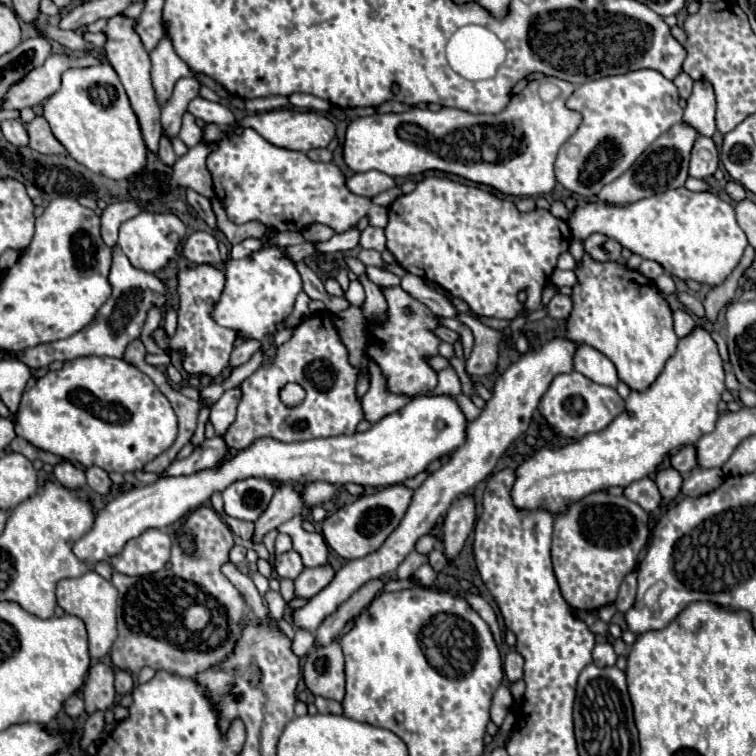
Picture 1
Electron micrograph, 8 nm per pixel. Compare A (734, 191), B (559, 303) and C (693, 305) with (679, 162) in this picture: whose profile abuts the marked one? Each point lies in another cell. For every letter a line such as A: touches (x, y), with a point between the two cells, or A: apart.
A: apart
B: apart
C: apart

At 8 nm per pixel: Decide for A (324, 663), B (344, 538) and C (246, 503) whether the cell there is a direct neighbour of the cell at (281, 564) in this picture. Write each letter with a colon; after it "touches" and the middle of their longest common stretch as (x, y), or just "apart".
A: apart
B: apart
C: apart

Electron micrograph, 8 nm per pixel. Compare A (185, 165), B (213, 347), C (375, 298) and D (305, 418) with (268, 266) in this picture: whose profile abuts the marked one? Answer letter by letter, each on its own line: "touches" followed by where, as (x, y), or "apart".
A: apart
B: touches (217, 301)
C: apart
D: touches (274, 355)

